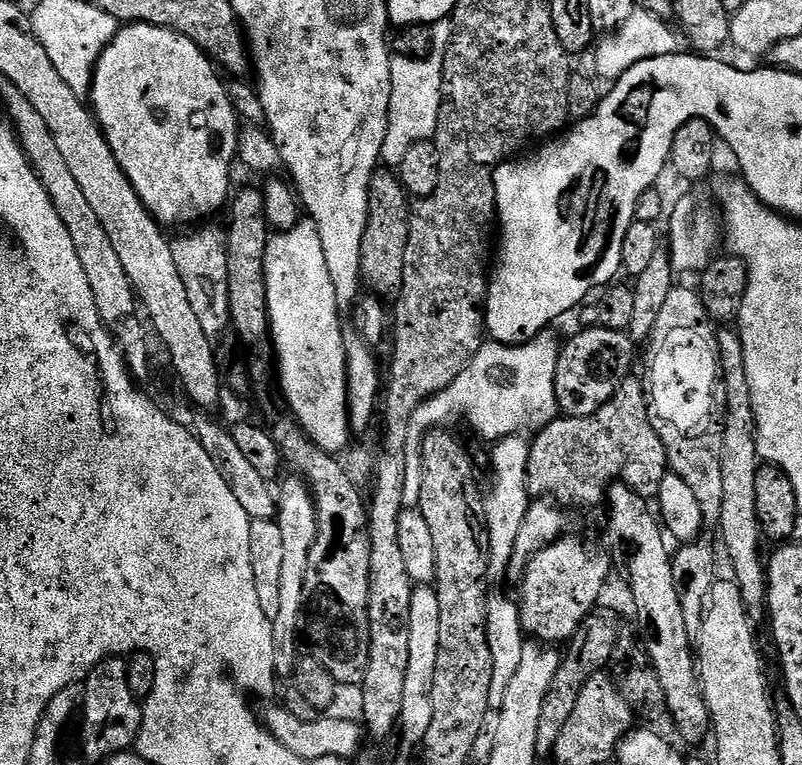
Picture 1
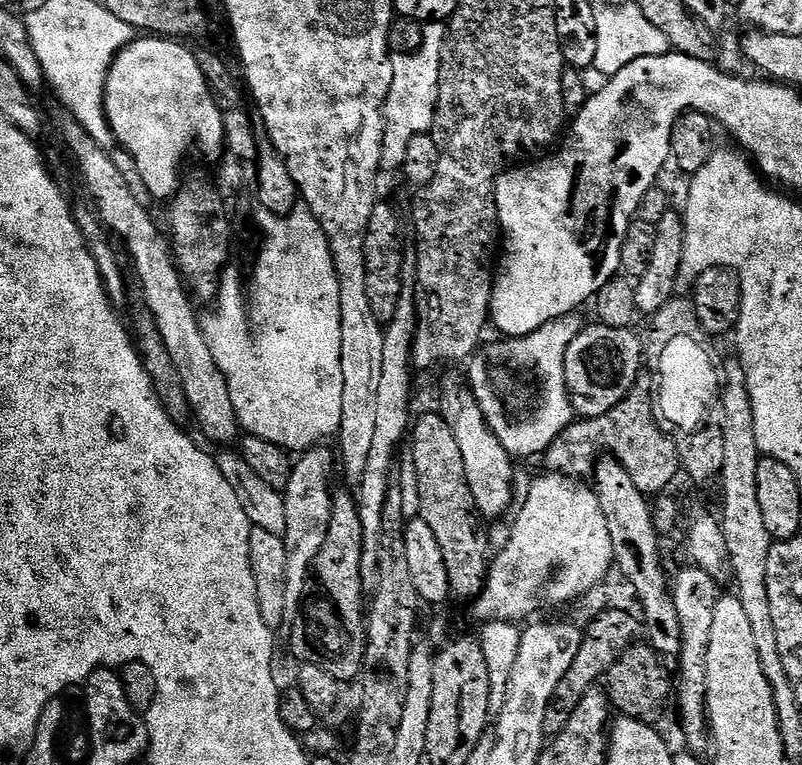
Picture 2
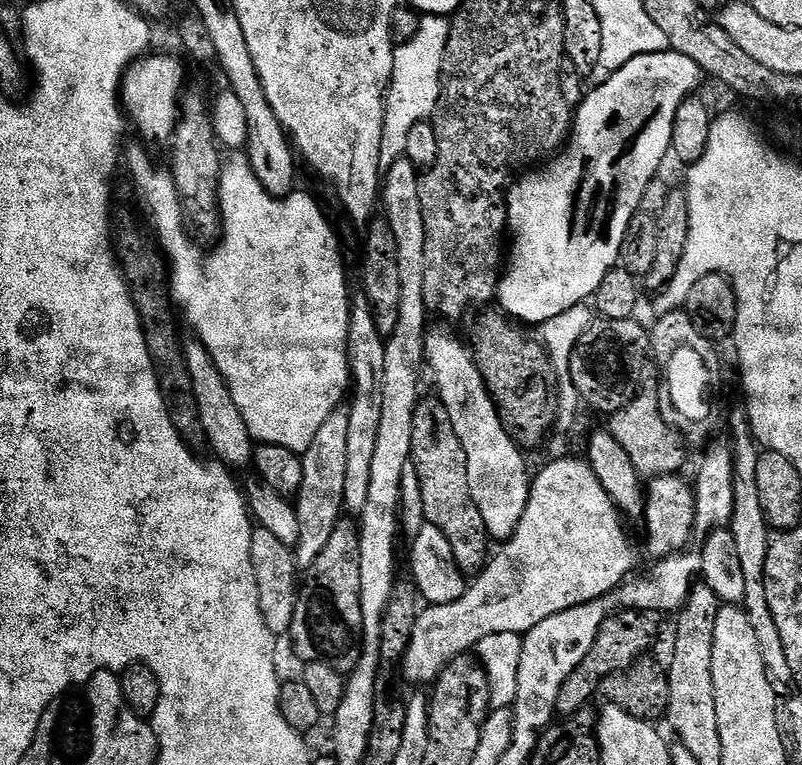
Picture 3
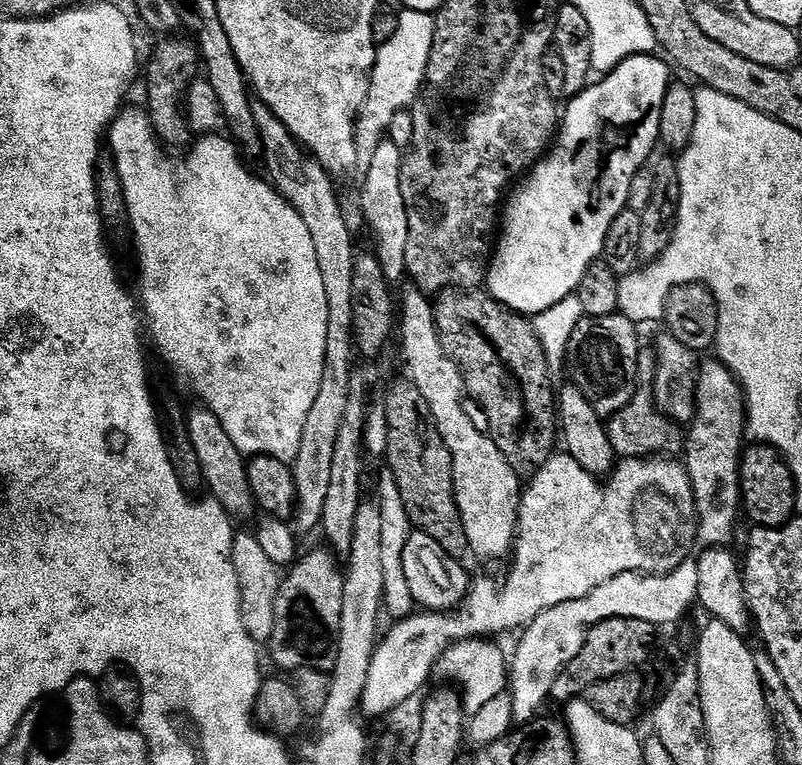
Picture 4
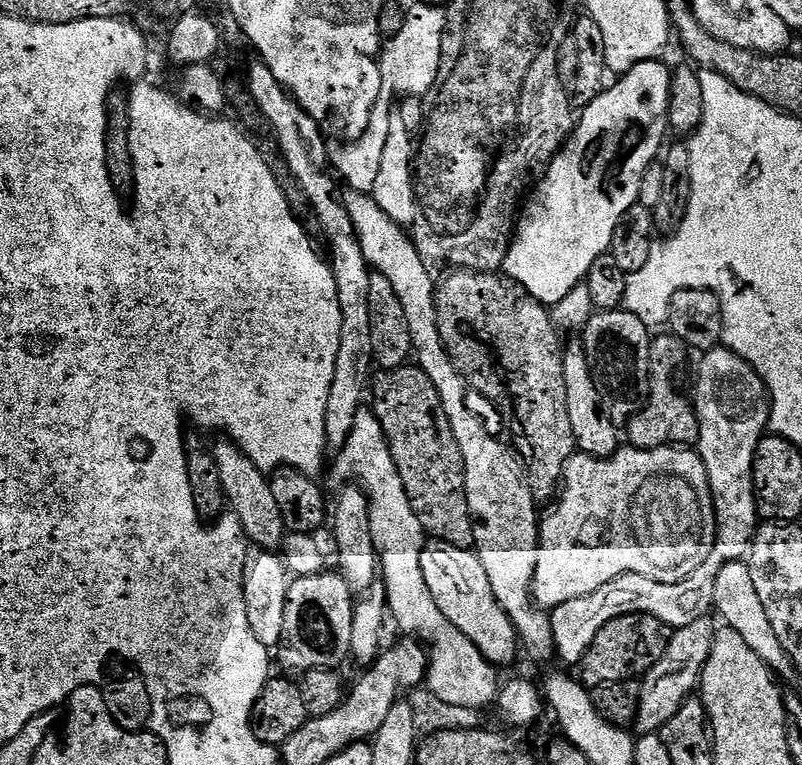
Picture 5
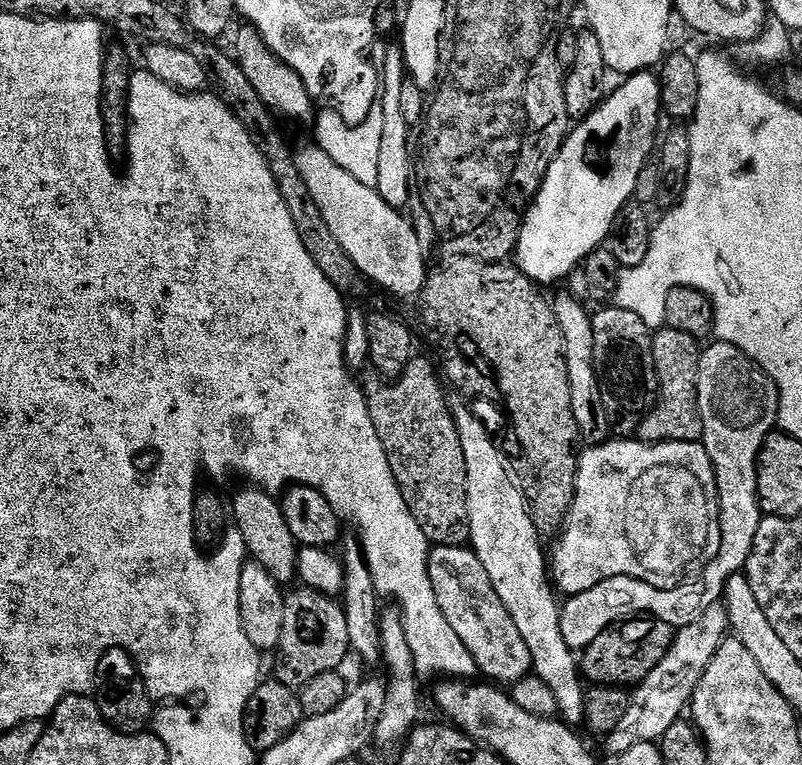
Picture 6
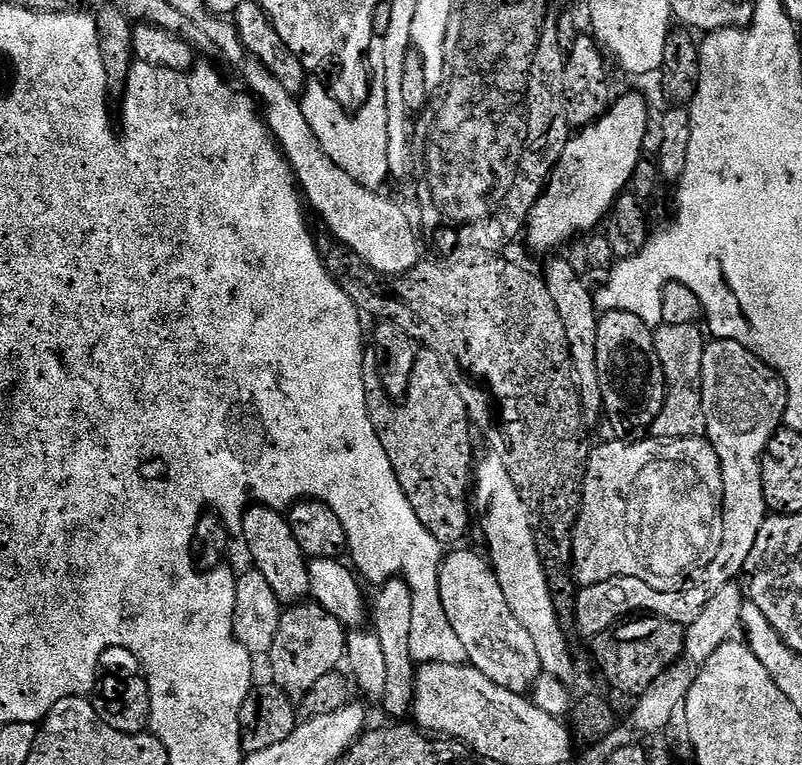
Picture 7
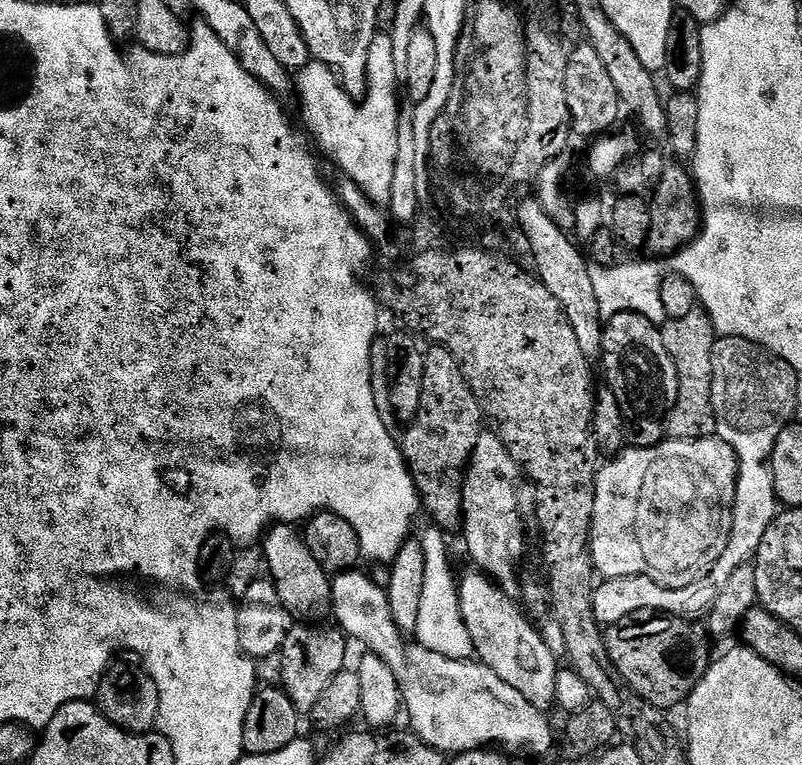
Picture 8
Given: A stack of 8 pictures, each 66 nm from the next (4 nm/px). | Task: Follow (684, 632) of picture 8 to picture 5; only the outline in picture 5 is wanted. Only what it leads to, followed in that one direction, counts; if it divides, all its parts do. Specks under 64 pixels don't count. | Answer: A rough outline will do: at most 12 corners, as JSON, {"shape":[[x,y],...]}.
{"shape":[[656,617],[606,622],[578,665],[589,690],[635,681],[666,654]]}

